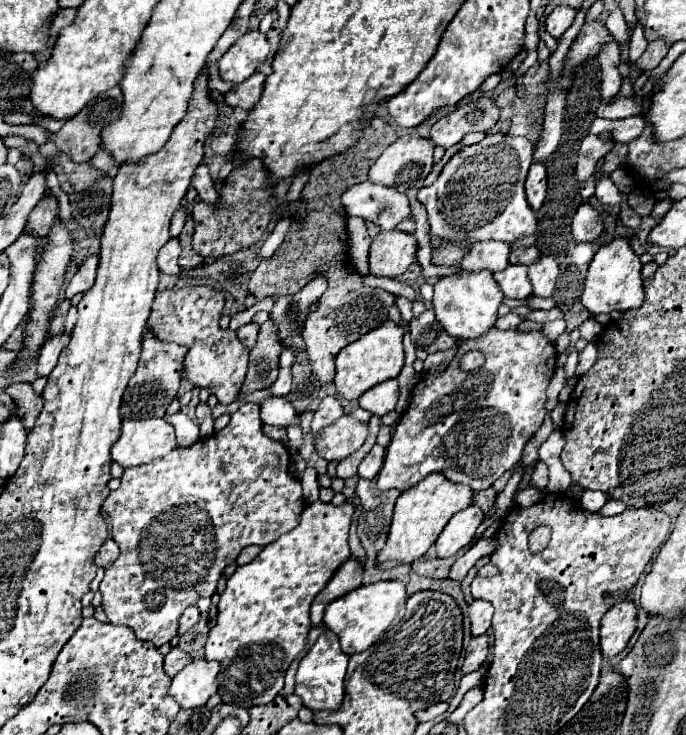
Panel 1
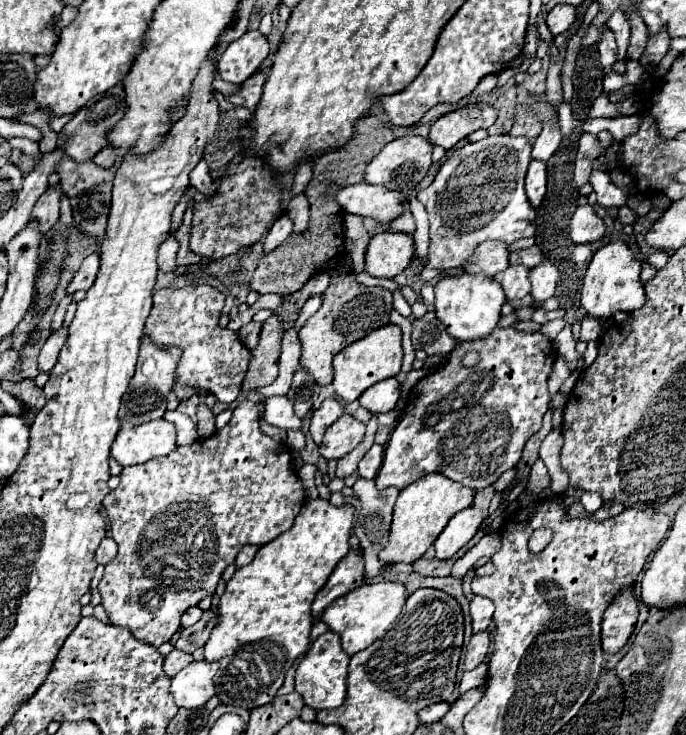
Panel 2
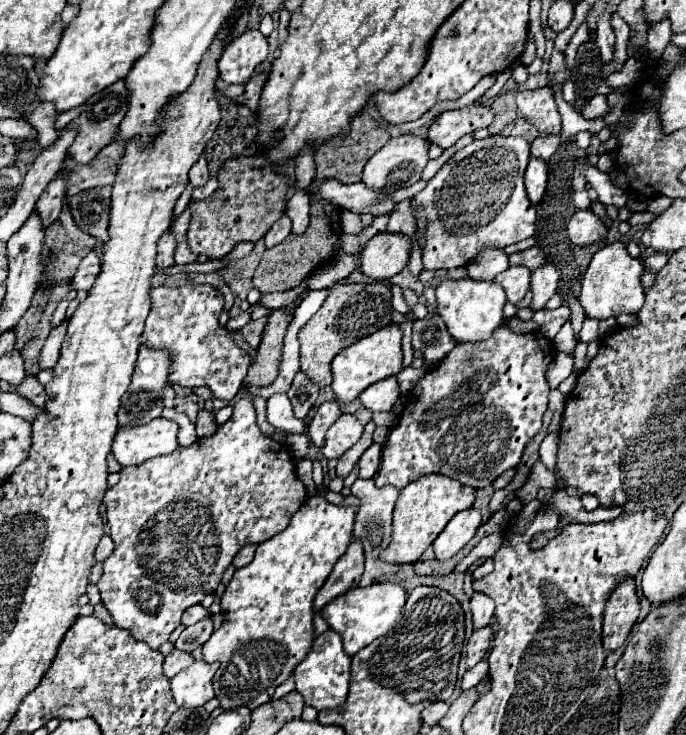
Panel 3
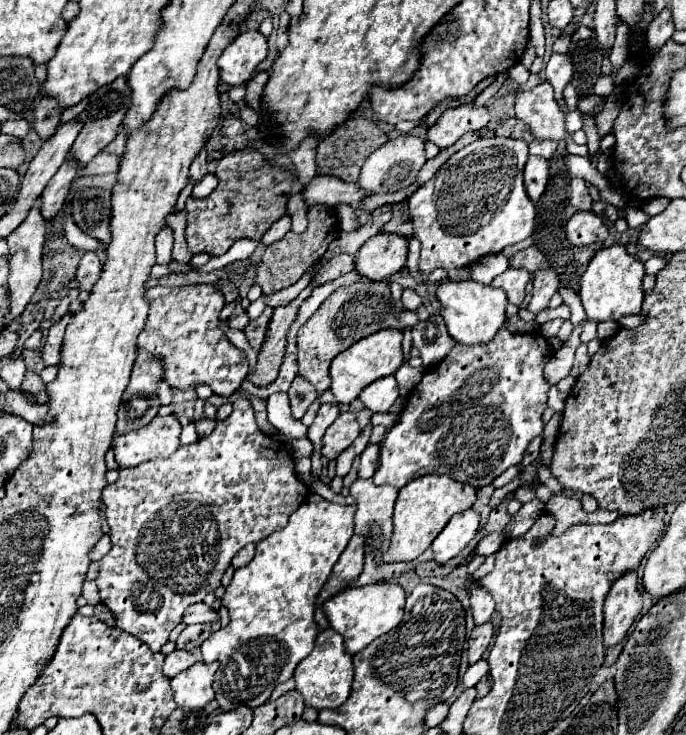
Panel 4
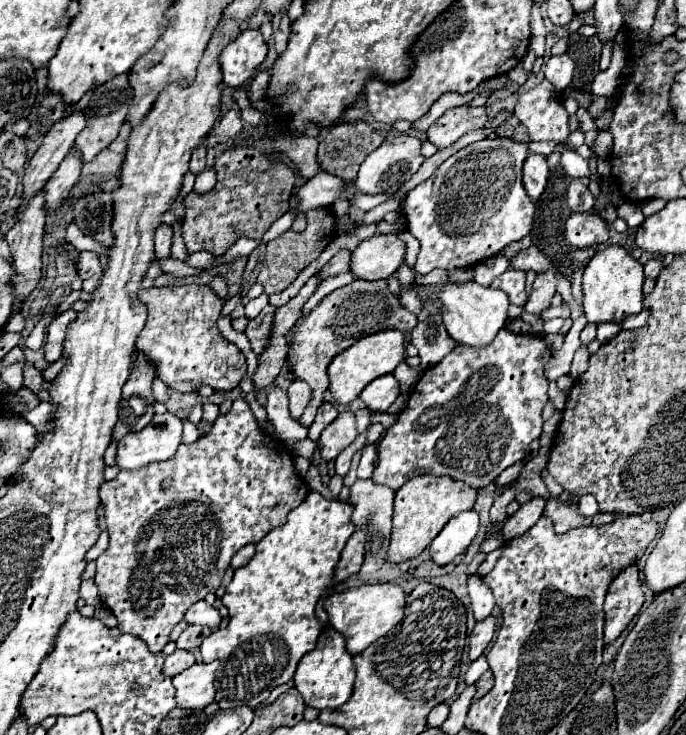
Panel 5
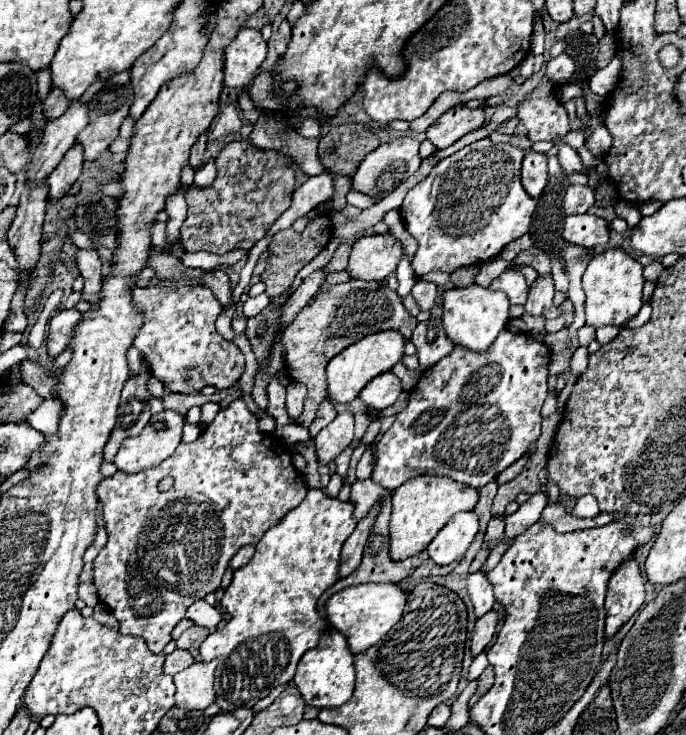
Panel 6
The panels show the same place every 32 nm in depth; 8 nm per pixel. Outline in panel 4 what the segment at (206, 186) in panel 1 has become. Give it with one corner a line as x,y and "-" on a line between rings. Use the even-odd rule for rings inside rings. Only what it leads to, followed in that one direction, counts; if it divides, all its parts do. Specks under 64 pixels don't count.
202,150
202,154
192,162
192,168
190,168
190,178
192,178
192,182
196,184
196,182
200,182
204,176
206,176
208,172
206,172
206,152

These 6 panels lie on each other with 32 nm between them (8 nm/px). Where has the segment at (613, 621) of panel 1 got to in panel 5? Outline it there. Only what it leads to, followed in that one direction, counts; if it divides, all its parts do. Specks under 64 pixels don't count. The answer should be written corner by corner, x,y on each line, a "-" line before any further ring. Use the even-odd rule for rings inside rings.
626,568
616,580
612,580
608,588
608,596
604,602
606,608
606,626
604,626
604,642
612,644
632,622
632,618
640,612
644,604
642,582
638,576
638,568

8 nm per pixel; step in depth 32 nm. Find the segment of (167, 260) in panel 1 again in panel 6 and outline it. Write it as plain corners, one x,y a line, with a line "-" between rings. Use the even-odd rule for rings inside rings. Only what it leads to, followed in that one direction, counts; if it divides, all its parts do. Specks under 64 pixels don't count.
156,222
152,228
152,244
154,248
160,248
162,252
168,252
168,238
166,238
166,224
164,222

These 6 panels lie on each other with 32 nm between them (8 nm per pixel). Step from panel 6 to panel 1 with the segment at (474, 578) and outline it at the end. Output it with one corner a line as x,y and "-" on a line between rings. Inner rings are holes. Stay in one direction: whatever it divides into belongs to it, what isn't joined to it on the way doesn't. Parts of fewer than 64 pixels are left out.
474,600
468,608
468,616
470,616
470,622
472,622
472,636
488,634
490,620
492,620
492,606
488,602

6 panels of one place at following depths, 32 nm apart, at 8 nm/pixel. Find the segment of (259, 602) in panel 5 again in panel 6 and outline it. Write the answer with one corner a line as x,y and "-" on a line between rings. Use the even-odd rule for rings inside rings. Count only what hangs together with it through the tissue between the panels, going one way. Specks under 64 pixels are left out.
308,490
304,502
294,508
280,524
270,528
264,538
256,544
254,558
234,572
230,586
222,596
222,606
228,610
232,620
224,630
212,632
200,646
202,660
218,660
216,668
216,704
224,712
232,712
240,706
252,708
258,700
266,698
272,688
288,684
294,678
296,666
304,652
316,648
326,622
316,612
318,598
338,580
340,550
346,538
354,532
356,522
352,518
354,504
328,498
322,490

